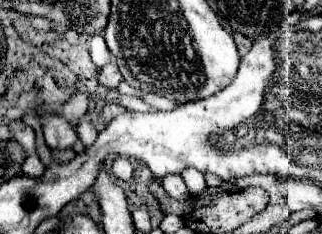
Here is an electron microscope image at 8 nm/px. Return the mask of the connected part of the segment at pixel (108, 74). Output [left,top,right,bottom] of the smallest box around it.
[99,63,123,91]

